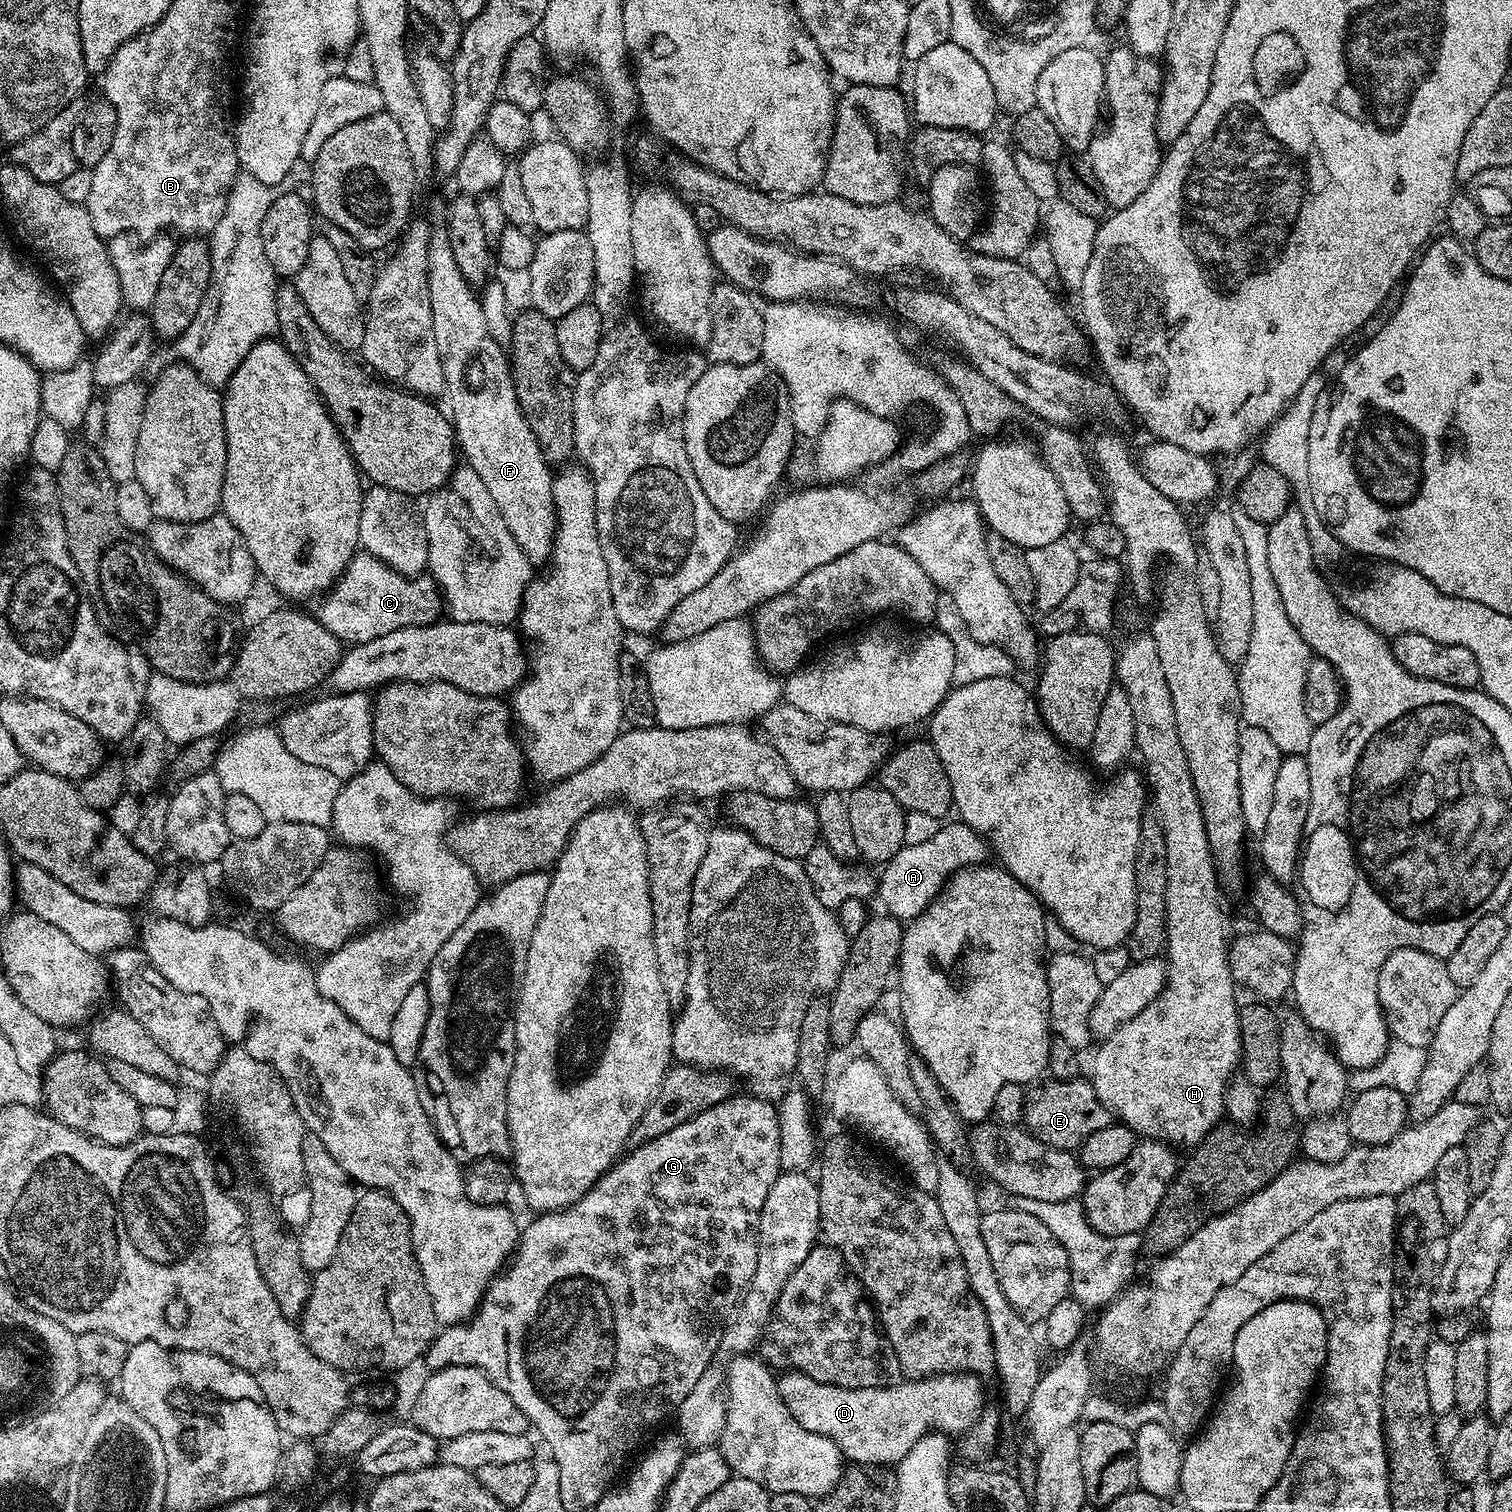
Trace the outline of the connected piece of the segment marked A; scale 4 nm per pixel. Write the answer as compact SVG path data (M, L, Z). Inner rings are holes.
M963 822L945 823L934 834L934 838L921 842L919 846L905 844L883 865L878 876L878 900L885 904L887 915L901 922L913 920L944 888L945 882L958 870L983 864L989 859L990 845L980 833Z

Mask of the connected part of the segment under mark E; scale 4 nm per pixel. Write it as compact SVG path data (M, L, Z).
M1052 1078L1048 1082L1049 1084L1041 1083L1039 1086L1027 1089L1022 1119L1023 1127L1030 1135L1051 1148L1079 1149L1080 1144L1086 1142L1086 1138L1090 1138L1090 1134L1094 1134L1094 1130L1102 1130L1110 1122L1108 1107L1100 1101L1094 1086L1087 1079L1056 1080Z

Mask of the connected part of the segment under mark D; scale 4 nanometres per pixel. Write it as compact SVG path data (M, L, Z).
M785 1371L779 1377L780 1393L782 1394L782 1402L786 1402L786 1410L790 1410L790 1414L794 1414L794 1418L798 1418L798 1422L802 1426L806 1426L806 1430L810 1430L814 1434L822 1434L826 1438L830 1438L839 1446L841 1452L852 1464L882 1464L885 1466L895 1466L900 1463L902 1458L906 1458L906 1454L910 1454L914 1442L918 1442L927 1436L930 1432L939 1432L941 1434L963 1434L979 1422L984 1408L984 1386L980 1382L981 1377L976 1374L957 1374L954 1372L944 1372L941 1376L927 1376L922 1380L905 1379L903 1382L890 1386L889 1388L839 1388L838 1386L830 1386L818 1382L814 1378L810 1378L801 1372Z

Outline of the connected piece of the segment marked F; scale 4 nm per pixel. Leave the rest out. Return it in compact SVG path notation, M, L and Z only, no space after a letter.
M444 226L433 227L428 238L428 289L430 314L434 318L434 343L438 345L438 358L448 400L447 411L456 429L459 451L467 466L482 478L483 485L490 490L498 511L502 513L502 518L506 518L506 526L510 526L510 534L514 534L514 542L522 546L522 554L526 554L532 565L540 566L543 560L545 563L551 557L552 543L556 537L556 508L552 493L554 472L538 446L538 438L534 438L534 430L530 430L520 409L516 383L512 381L509 353L505 345L492 337L481 297L477 289L468 283L462 270L458 270L458 262L454 262L454 250L448 241L448 229Z

